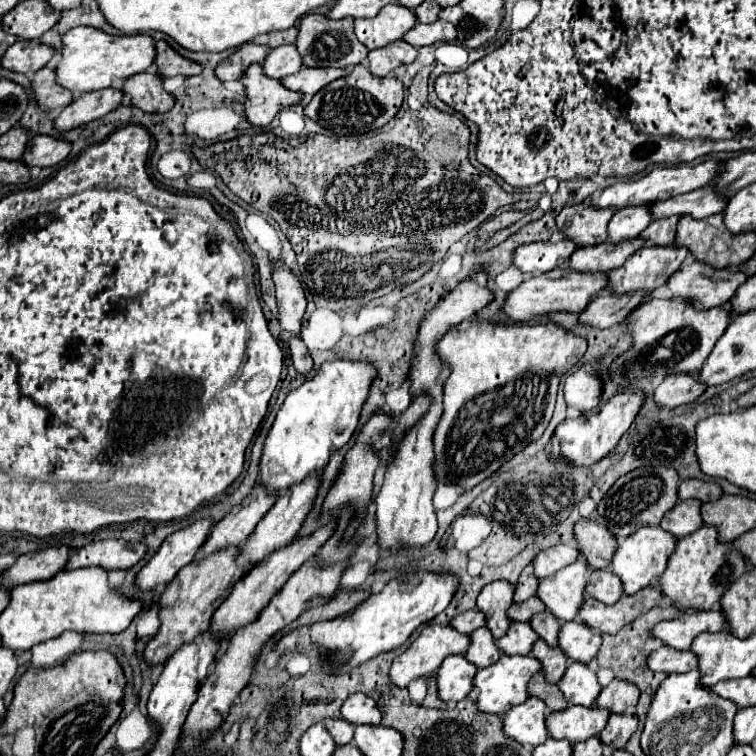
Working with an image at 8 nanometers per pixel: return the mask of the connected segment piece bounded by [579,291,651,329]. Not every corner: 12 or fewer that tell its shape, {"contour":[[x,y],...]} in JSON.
{"contour":[[651,293],[597,295],[581,323],[615,327]]}

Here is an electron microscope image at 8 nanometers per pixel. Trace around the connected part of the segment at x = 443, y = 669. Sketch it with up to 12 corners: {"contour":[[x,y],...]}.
{"contour":[[463,655],[443,659],[437,695],[457,703],[473,689],[477,667]]}

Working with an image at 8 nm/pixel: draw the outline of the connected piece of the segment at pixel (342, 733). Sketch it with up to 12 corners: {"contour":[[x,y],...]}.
{"contour":[[325,719],[335,745],[353,741],[355,727],[345,719]]}

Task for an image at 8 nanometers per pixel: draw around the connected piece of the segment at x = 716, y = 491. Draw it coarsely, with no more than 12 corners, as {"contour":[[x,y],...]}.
{"contour":[[687,479],[677,495],[701,503],[721,497],[717,483]]}

